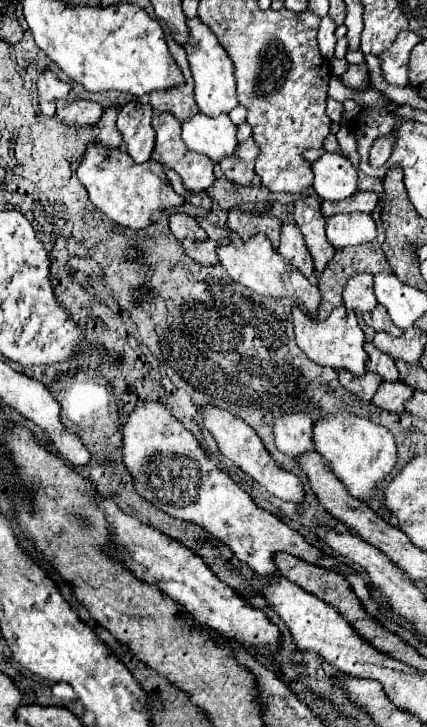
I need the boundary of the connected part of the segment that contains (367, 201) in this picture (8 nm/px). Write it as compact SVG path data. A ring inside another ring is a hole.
M355 191L351 197L343 199L343 201L323 201L323 215L331 217L333 213L353 213L353 211L365 211L371 213L379 203L377 193L373 191Z

